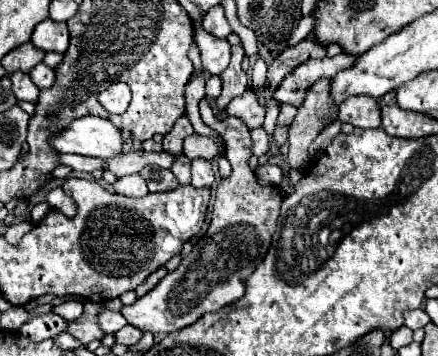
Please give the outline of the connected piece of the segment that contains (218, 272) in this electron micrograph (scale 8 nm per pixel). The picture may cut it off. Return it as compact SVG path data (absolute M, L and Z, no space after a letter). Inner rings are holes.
M199 102L201 118L207 126L217 130L227 144L227 160L233 166L229 178L221 180L215 192L215 206L211 214L211 224L203 238L193 244L189 256L185 256L177 270L169 272L151 292L137 298L135 304L123 306L121 314L133 326L143 332L169 334L179 328L193 324L207 312L217 312L245 294L247 276L261 264L265 252L269 250L271 236L277 226L279 208L283 202L283 192L277 186L261 186L249 168L251 138L249 128L243 120L227 116L217 122L211 106Z

